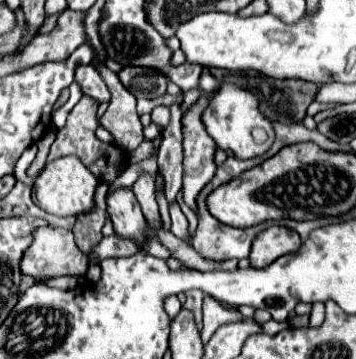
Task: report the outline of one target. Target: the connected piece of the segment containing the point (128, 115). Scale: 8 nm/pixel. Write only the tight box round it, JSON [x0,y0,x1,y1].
[93,61,145,153]

